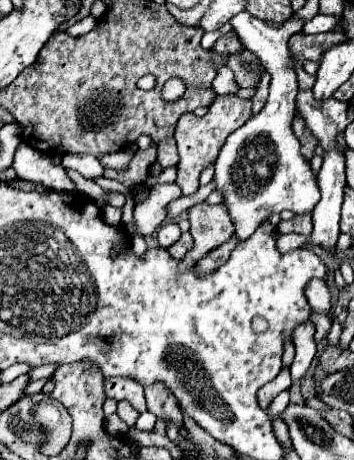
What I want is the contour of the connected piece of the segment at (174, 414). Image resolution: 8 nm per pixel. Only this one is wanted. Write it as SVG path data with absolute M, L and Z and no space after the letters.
M151 384L145 388L145 398L147 398L147 410L153 412L157 418L171 418L173 422L181 424L181 410L177 406L177 400L165 390L165 386Z

